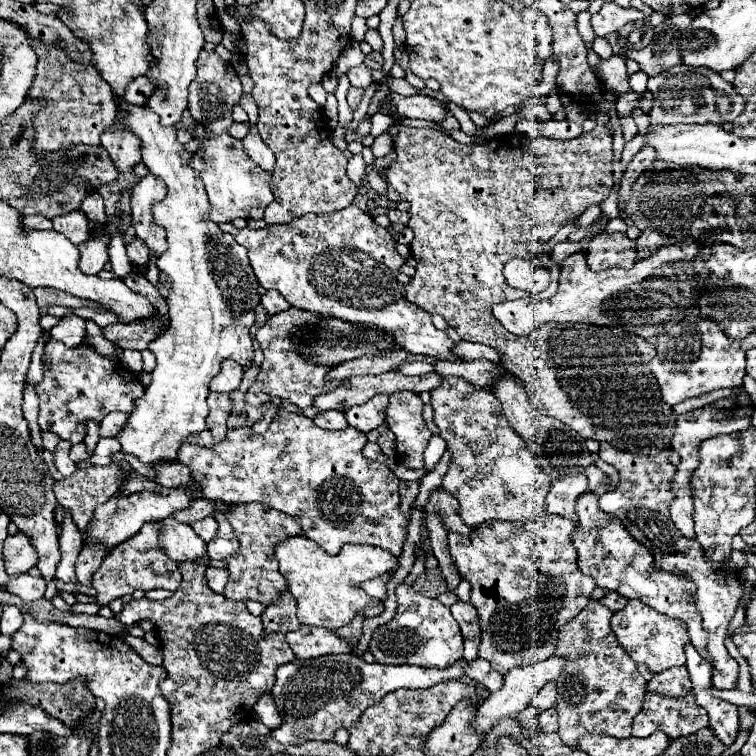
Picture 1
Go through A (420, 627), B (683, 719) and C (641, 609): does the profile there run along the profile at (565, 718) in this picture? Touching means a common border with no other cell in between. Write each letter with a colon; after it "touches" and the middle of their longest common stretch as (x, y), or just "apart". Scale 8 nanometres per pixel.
A: apart
B: touches (637, 713)
C: touches (619, 641)

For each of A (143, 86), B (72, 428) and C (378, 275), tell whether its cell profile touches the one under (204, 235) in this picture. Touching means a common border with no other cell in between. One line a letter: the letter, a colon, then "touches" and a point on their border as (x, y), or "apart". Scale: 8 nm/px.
A: touches (131, 102)
B: touches (136, 399)
C: touches (246, 252)

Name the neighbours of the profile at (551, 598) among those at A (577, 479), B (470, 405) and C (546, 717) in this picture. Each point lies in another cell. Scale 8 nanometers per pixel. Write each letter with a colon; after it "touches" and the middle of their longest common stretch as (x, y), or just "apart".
A: touches (560, 514)
B: touches (508, 520)
C: apart

